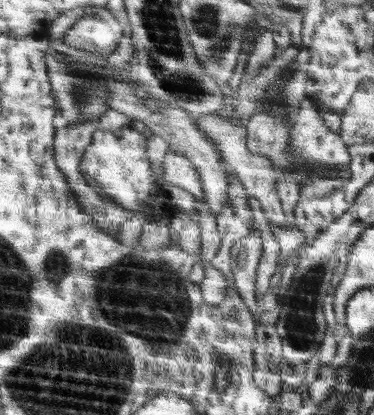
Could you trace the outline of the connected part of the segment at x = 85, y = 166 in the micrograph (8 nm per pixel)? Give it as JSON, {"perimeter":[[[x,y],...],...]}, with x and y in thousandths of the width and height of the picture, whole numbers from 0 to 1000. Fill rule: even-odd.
{"perimeter":[[[353,301],[313,304],[307,313],[267,311],[246,320],[249,337],[225,366],[217,407],[222,417],[233,417],[265,446],[270,460],[286,470],[283,480],[299,489],[342,504],[342,508],[369,508],[372,504],[393,504],[396,533],[412,530],[417,537],[452,540],[457,523],[468,511],[468,489],[460,489],[441,472],[433,448],[417,446],[409,434],[406,400],[393,371],[393,333],[385,330]]]}

